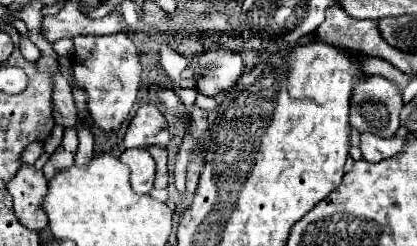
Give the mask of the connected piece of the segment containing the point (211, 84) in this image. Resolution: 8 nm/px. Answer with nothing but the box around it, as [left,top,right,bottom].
[193,50,243,98]

